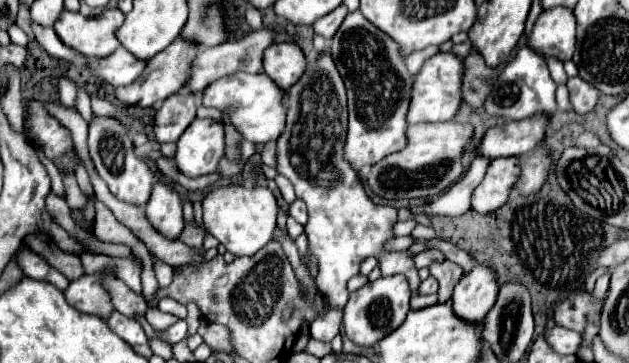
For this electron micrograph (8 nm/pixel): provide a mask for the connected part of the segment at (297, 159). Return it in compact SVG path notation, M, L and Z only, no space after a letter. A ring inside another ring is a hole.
M326 50L316 56L316 60L310 60L306 66L306 72L300 76L300 80L286 92L284 96L284 108L288 108L286 114L286 128L278 136L278 148L276 148L276 170L284 178L288 178L296 190L296 196L304 200L308 206L308 224L304 226L304 232L308 236L308 250L312 256L316 256L320 272L316 278L316 286L320 292L328 294L332 298L334 308L344 308L348 302L348 290L346 282L358 274L360 262L368 256L376 256L380 262L382 276L392 276L392 274L404 274L412 286L412 292L418 294L420 286L420 276L418 268L414 266L412 254L410 252L396 252L396 250L386 250L384 244L394 238L394 224L398 222L398 208L392 206L378 206L374 204L366 192L362 182L358 180L358 174L344 162L342 158L342 148L344 148L344 138L348 130L348 108L346 108L346 88L344 80L332 60L332 54Z

